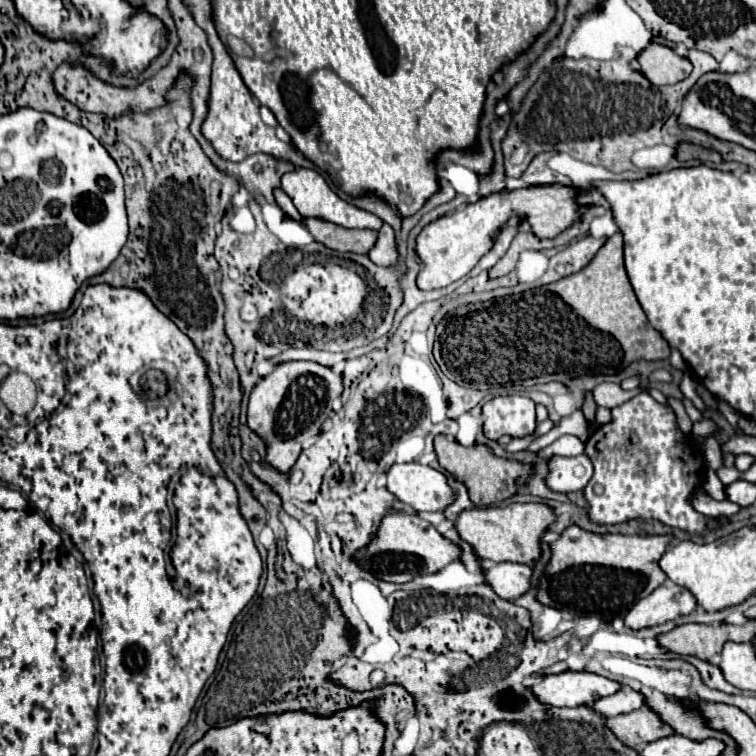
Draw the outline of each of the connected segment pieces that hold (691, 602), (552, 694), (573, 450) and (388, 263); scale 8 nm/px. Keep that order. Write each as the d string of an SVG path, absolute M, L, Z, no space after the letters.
M667 581L657 587L649 597L633 605L633 609L625 615L625 625L629 625L631 629L659 625L681 615L689 615L691 611L695 611L695 607L695 595L689 589Z
M567 671L545 677L539 685L533 685L535 697L553 707L575 707L591 705L601 697L613 695L623 685L589 671Z
M563 435L551 445L539 452L539 457L546 459L553 455L572 457L584 453L584 444L573 435Z
M383 223L383 227L377 233L377 241L375 245L369 249L369 259L375 265L383 265L383 267L393 267L399 261L399 251L395 245L395 237L393 237L393 229L389 225Z

